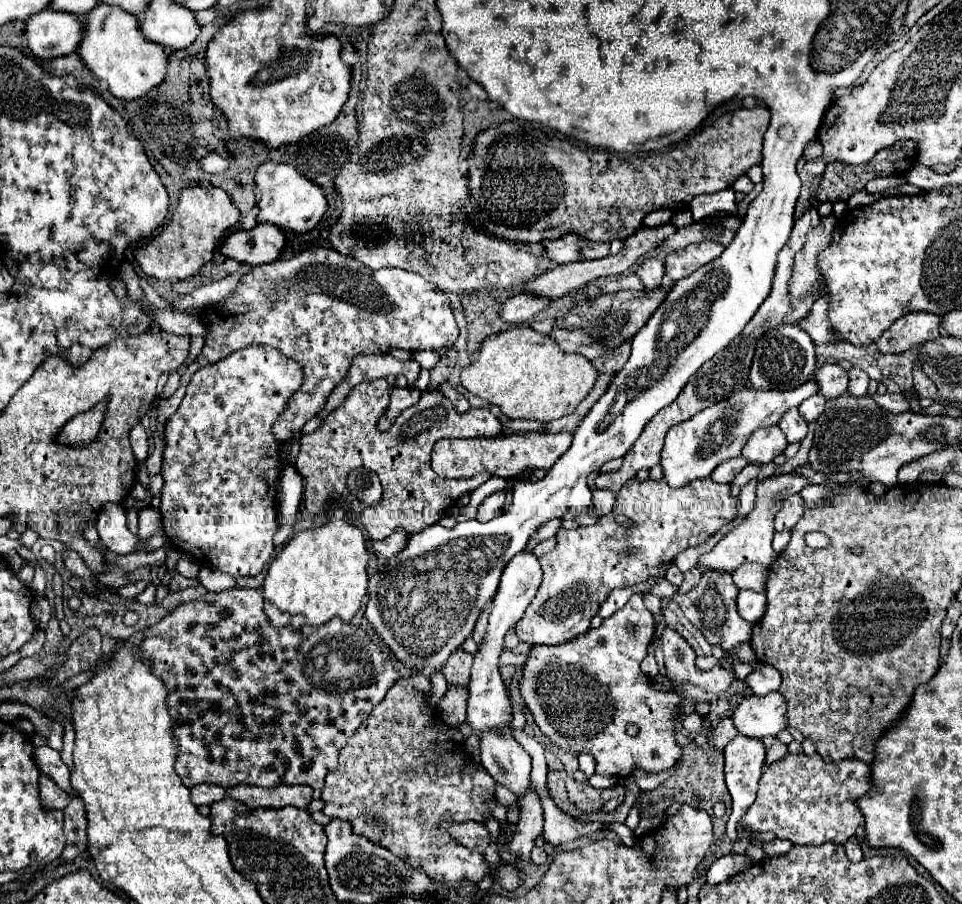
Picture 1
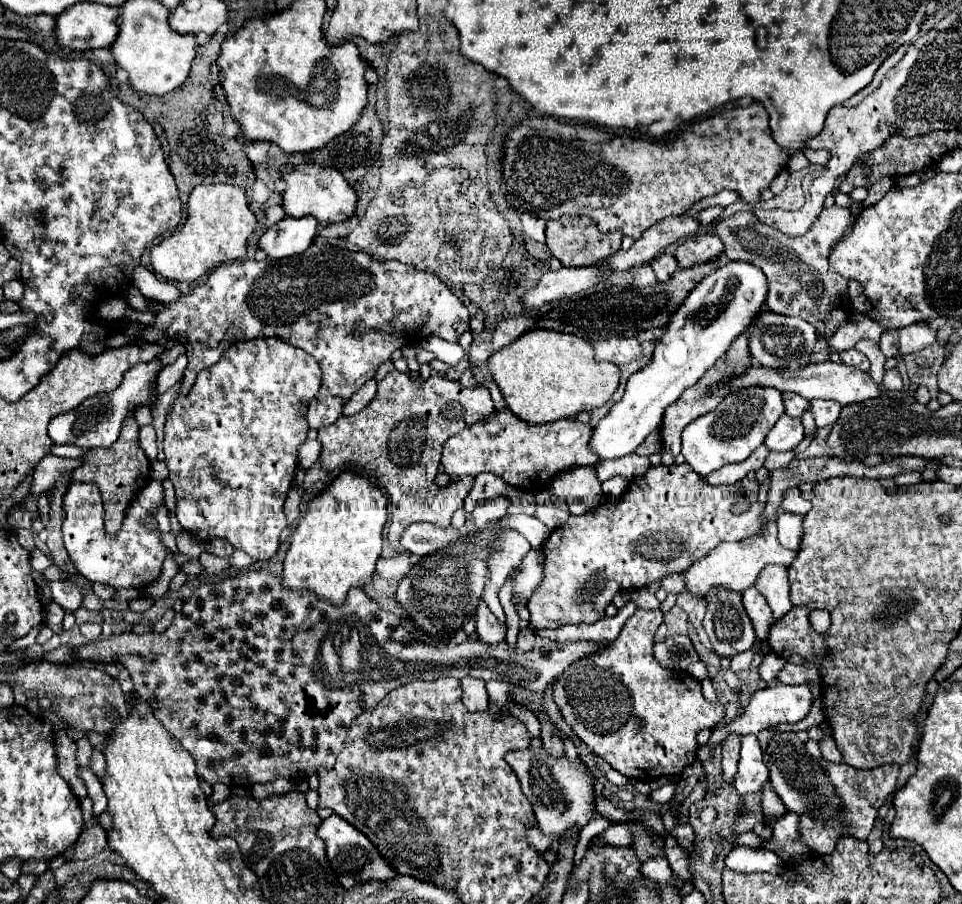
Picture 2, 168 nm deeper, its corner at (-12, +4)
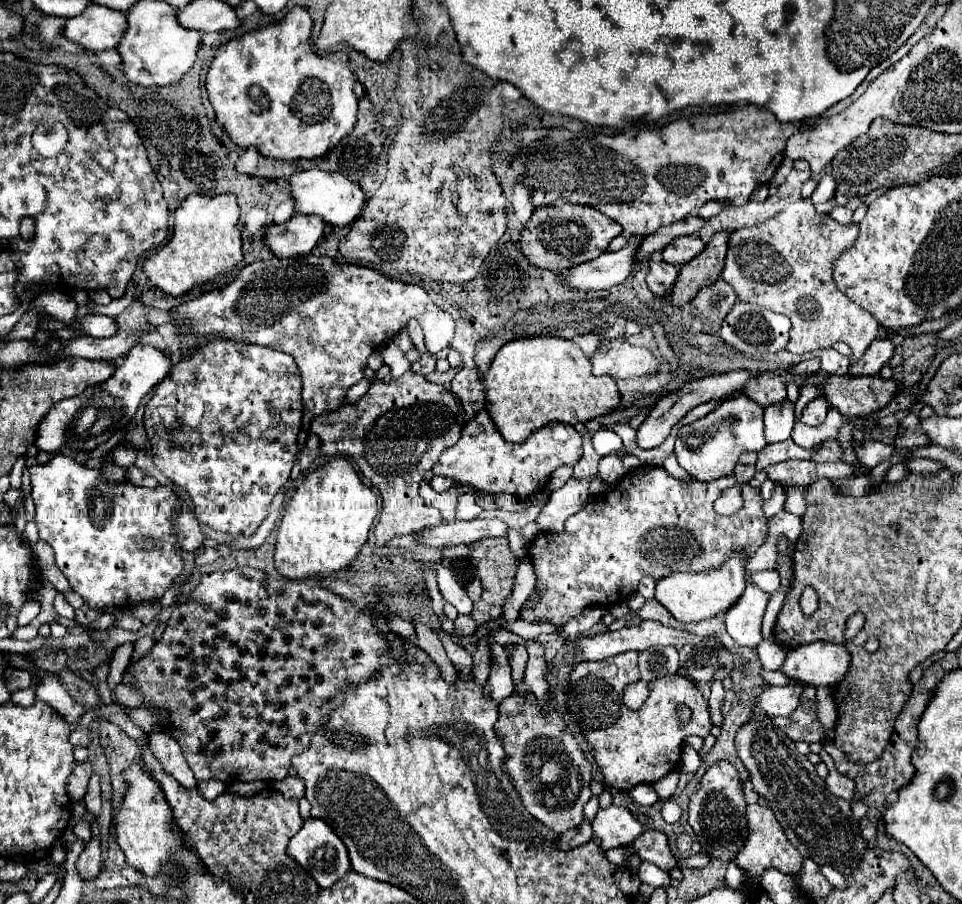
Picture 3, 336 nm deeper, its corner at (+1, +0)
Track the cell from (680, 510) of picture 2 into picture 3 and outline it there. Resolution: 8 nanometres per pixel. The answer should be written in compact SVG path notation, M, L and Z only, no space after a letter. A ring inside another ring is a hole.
M649 467L649 471L629 471L623 479L615 483L615 489L609 491L605 499L589 502L565 523L563 533L541 531L533 537L529 547L529 557L537 573L537 587L529 597L529 603L521 609L521 619L539 623L549 621L555 627L565 625L577 617L585 607L591 605L615 605L627 601L639 587L645 575L663 579L673 571L701 571L719 567L731 551L743 549L747 555L753 555L767 537L767 517L763 513L763 497L759 489L753 489L749 483L743 483L743 509L739 515L719 517L713 511L713 503L719 493L727 487L737 485L735 477L723 477L709 483L679 481L663 467Z

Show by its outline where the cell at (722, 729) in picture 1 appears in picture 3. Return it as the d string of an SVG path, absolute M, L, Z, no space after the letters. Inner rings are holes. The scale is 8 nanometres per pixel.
M717 761L705 771L699 789L691 795L689 825L693 827L707 855L711 855L713 859L721 859L725 863L735 859L737 851L743 847L743 841L747 837L747 817L741 781L737 769L731 763Z

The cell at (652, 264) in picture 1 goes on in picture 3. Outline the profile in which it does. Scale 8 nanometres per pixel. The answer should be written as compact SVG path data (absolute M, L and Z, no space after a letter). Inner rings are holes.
M649 261L649 273L647 273L647 285L657 297L665 297L671 293L671 287L677 279L679 269L675 265L663 263L663 261Z

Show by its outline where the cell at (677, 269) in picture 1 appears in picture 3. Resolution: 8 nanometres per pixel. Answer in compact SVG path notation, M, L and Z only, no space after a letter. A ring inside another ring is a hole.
M697 235L679 237L673 243L669 243L669 247L665 247L663 261L671 265L683 265L683 263L689 263L693 257L697 257L703 249L705 249L705 243Z

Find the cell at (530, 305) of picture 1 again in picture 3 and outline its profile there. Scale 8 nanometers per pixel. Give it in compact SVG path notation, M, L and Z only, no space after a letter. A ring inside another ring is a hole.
M633 239L615 253L605 251L597 259L591 259L587 263L579 263L579 267L567 269L563 273L563 285L569 289L593 291L593 289L611 289L623 283L631 273L637 245L639 245L639 239Z

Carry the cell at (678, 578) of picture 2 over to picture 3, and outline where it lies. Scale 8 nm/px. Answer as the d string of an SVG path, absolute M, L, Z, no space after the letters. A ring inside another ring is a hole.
M643 577L641 583L639 583L639 593L645 597L645 599L655 599L655 581L653 577Z

